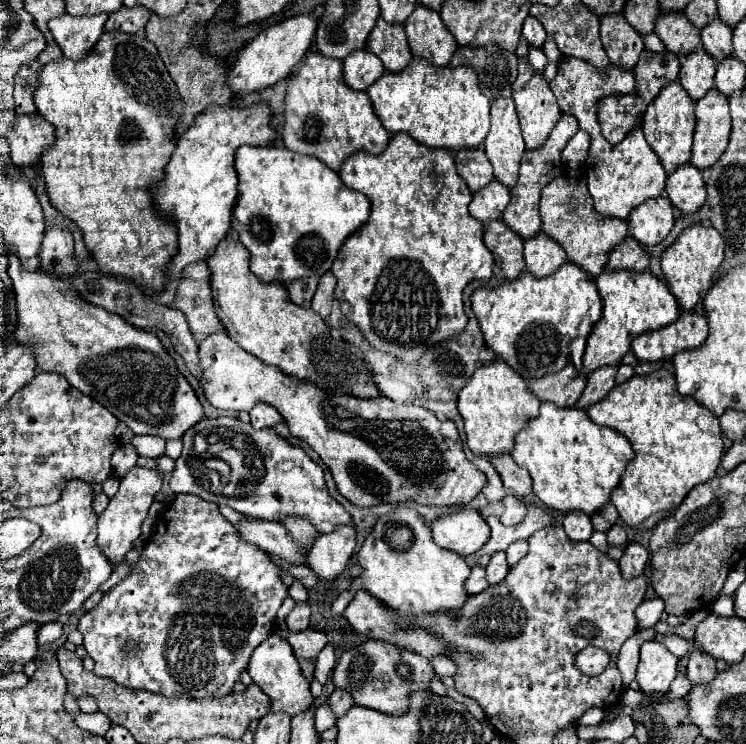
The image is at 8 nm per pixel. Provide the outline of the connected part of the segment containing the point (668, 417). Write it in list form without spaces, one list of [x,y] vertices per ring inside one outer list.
[[[666,369],[648,375],[634,375],[616,385],[602,401],[586,409],[588,417],[626,435],[636,457],[626,465],[610,503],[618,509],[622,521],[634,529],[652,529],[658,521],[672,515],[682,499],[698,483],[714,477],[722,457],[722,433],[712,411],[684,397],[676,389],[676,379]]]

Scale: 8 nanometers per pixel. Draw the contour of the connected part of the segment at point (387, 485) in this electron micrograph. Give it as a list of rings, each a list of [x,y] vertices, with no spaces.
[[[226,333],[208,335],[200,347],[200,387],[204,389],[206,399],[216,409],[230,411],[250,411],[256,401],[264,401],[280,411],[290,433],[298,439],[304,439],[324,461],[324,465],[332,471],[334,481],[342,497],[358,507],[374,507],[380,503],[402,503],[416,501],[422,505],[466,505],[470,503],[486,485],[486,475],[474,467],[464,455],[462,441],[458,429],[452,421],[440,421],[434,413],[414,407],[414,405],[398,405],[386,397],[378,401],[358,401],[348,399],[344,395],[326,397],[314,383],[300,383],[278,371],[276,367],[268,367],[260,363],[254,355],[246,353],[238,347]]]

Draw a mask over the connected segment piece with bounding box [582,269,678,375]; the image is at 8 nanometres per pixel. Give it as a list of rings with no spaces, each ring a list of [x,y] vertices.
[[[604,269],[596,277],[596,287],[602,299],[602,317],[594,323],[588,339],[586,339],[586,351],[582,359],[582,373],[592,373],[598,367],[604,365],[620,365],[622,357],[630,349],[630,341],[652,329],[660,329],[672,321],[678,319],[678,301],[670,293],[668,285],[654,277],[650,271],[610,271]]]

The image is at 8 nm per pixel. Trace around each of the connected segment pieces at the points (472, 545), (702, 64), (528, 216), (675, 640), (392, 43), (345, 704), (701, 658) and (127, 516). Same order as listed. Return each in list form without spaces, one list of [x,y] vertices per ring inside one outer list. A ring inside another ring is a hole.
[[[466,507],[434,519],[430,529],[436,545],[462,557],[476,553],[490,539],[490,527],[486,519],[482,519],[480,511]]]
[[[696,49],[682,59],[678,79],[682,87],[688,91],[688,95],[694,101],[698,101],[700,97],[706,95],[708,89],[714,87],[714,71],[716,71],[714,59],[704,49]]]
[[[562,115],[562,119],[556,123],[556,127],[552,129],[550,137],[546,139],[546,143],[538,149],[528,149],[522,155],[520,161],[520,175],[516,185],[510,189],[510,203],[502,213],[502,221],[514,231],[518,233],[522,239],[530,239],[540,231],[540,215],[538,215],[538,199],[540,199],[540,191],[544,185],[548,185],[554,177],[556,177],[556,167],[554,165],[562,165],[560,163],[560,155],[564,151],[564,147],[568,145],[568,141],[580,131],[578,127],[578,119],[574,119],[572,115]],[[552,165],[552,167],[550,167]]]
[[[656,633],[656,641],[664,643],[664,645],[666,645],[666,649],[668,649],[670,653],[674,653],[678,659],[680,659],[680,657],[684,657],[684,655],[688,653],[688,649],[690,649],[690,643],[688,643],[684,637],[676,635],[676,633],[666,633],[666,635]]]
[[[378,17],[372,33],[368,35],[366,49],[382,59],[386,71],[402,71],[412,59],[404,27],[388,23],[382,17]]]
[[[338,687],[338,689],[334,689],[334,693],[330,695],[328,703],[330,703],[332,711],[336,713],[336,717],[340,717],[340,715],[344,715],[344,711],[348,711],[348,707],[354,705],[354,699],[352,699],[352,695],[348,695],[348,691],[344,691],[344,689]]]
[[[694,649],[688,659],[688,677],[690,677],[692,685],[712,681],[714,673],[716,673],[716,659],[706,655],[700,649]]]
[[[132,467],[122,479],[120,479],[120,489],[114,497],[110,497],[108,507],[100,513],[98,517],[98,547],[110,561],[124,561],[126,551],[132,549],[134,541],[140,537],[140,525],[146,519],[146,513],[156,497],[156,493],[162,487],[162,475],[154,469],[146,467]]]

